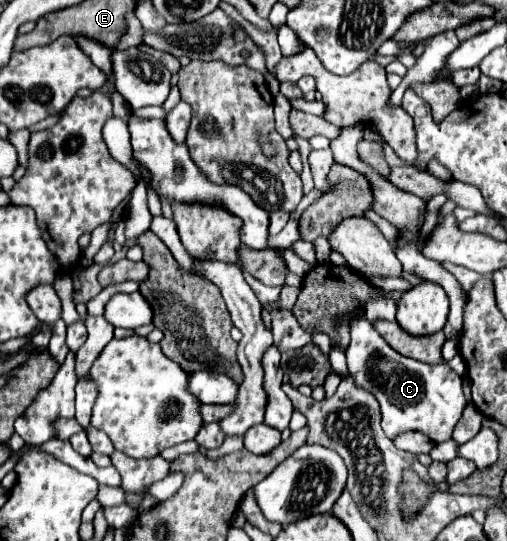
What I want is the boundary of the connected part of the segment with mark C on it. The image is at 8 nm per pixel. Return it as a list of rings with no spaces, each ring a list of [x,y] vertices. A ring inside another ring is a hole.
[[[366,318],[352,322],[352,340],[346,360],[356,384],[368,388],[368,392],[376,396],[382,410],[382,428],[388,438],[404,430],[422,432],[436,444],[452,438],[452,430],[464,412],[466,398],[460,376],[448,364],[430,366],[398,354]]]

